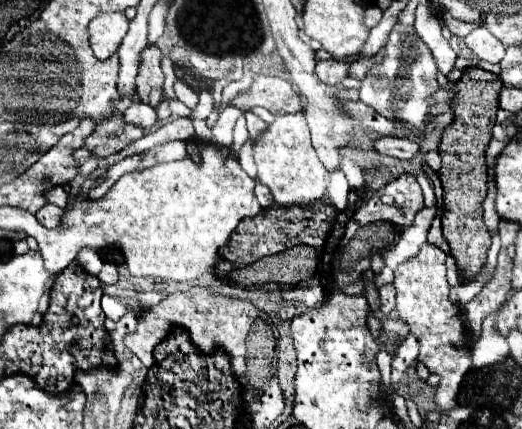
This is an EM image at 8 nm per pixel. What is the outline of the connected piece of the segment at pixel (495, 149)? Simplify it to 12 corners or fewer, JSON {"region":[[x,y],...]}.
{"region":[[489,140],[485,160],[489,168],[505,148],[505,140]]}

